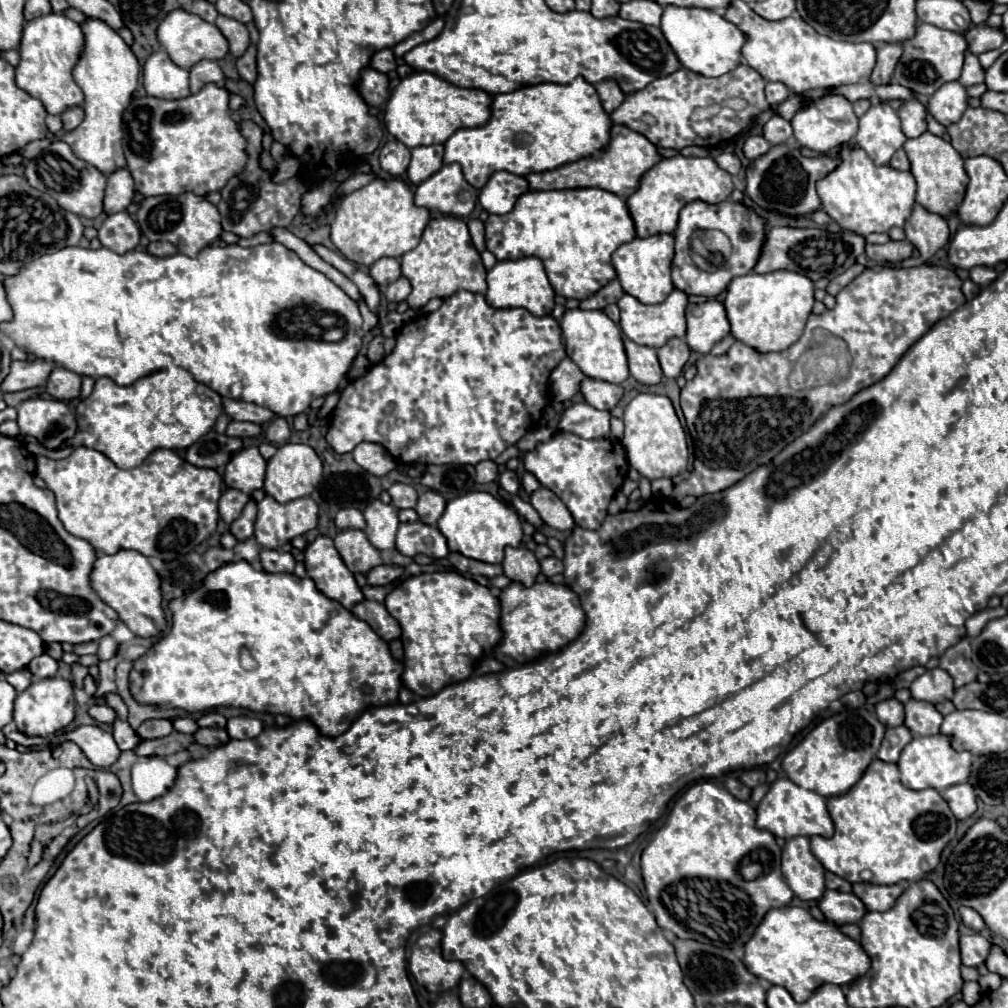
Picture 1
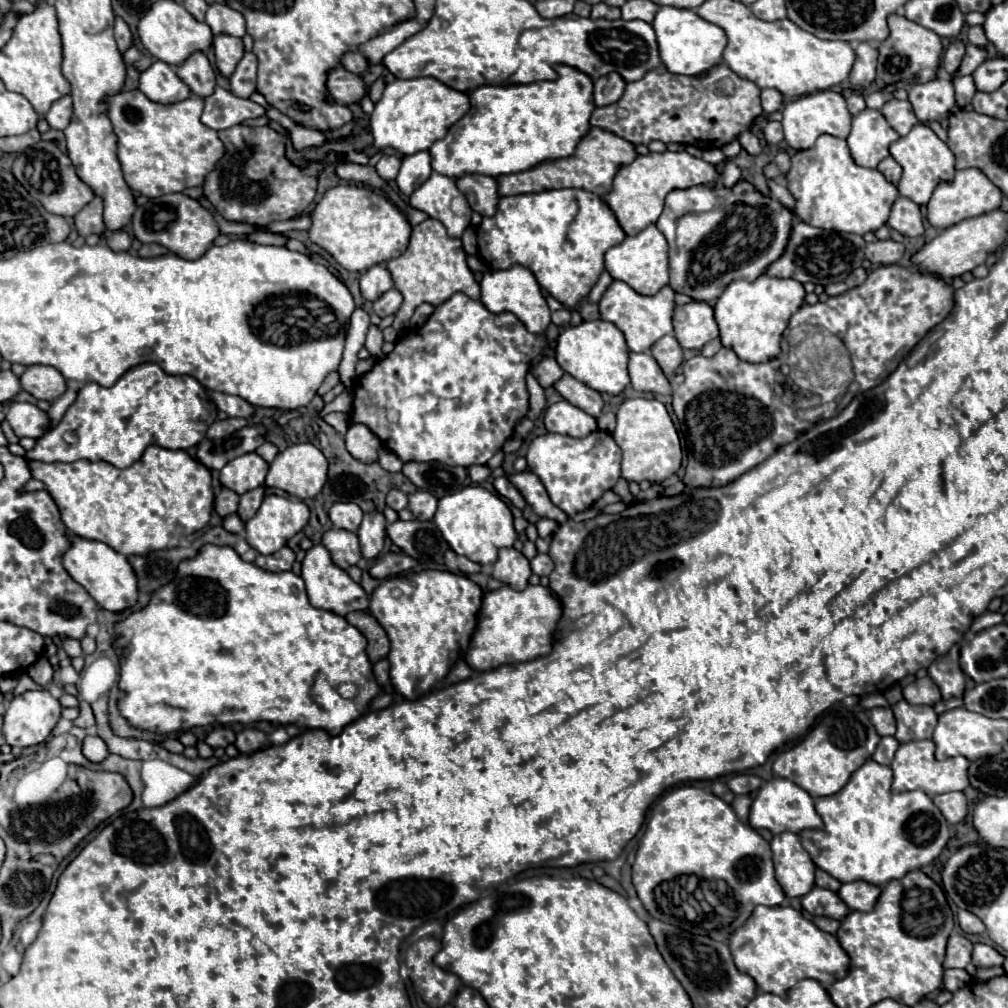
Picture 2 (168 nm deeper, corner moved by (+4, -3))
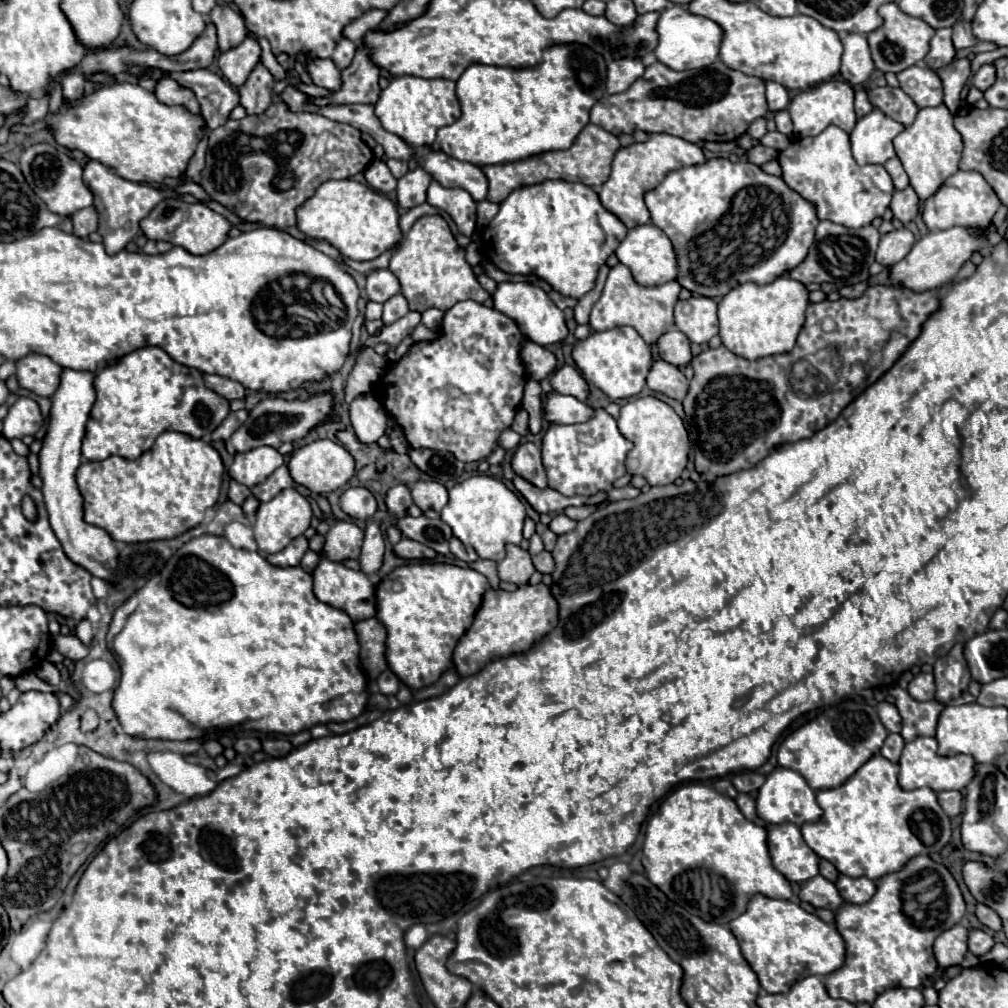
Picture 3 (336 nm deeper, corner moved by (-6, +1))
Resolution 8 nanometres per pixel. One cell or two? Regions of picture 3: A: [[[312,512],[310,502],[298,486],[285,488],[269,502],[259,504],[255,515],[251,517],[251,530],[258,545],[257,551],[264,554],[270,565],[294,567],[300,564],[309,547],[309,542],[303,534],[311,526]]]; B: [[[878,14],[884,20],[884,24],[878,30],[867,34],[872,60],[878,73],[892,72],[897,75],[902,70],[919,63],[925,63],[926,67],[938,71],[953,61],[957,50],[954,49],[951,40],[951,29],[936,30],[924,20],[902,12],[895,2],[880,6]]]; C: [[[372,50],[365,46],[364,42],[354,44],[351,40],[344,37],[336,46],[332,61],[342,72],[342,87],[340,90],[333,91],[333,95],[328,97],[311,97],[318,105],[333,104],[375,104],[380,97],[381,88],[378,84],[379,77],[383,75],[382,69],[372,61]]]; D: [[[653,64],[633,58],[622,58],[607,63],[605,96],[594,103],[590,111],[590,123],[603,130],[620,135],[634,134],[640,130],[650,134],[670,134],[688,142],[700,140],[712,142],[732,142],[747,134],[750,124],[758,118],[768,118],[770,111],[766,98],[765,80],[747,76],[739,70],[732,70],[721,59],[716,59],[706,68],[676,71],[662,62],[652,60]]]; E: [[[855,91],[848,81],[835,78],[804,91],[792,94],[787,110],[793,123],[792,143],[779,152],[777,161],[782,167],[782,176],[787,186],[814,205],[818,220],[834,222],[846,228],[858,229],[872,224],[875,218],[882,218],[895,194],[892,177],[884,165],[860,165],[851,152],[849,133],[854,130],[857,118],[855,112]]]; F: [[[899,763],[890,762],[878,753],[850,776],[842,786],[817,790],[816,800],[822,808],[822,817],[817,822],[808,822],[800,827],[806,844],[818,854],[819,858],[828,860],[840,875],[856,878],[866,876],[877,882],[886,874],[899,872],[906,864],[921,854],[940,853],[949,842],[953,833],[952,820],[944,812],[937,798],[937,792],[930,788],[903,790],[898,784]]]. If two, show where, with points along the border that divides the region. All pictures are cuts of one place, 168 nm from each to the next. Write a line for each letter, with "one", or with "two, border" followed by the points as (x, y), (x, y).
A: two, border (302, 535), (298, 535), (283, 549), (264, 555)
B: two, border (936, 30), (929, 42), (929, 51), (923, 58), (923, 62)
C: two, border (357, 44), (351, 63), (341, 71)
D: two, border (646, 64), (641, 75), (627, 89), (619, 93), (607, 94)
E: two, border (848, 133), (837, 125), (831, 124), (816, 135), (796, 136), (794, 138)
F: one

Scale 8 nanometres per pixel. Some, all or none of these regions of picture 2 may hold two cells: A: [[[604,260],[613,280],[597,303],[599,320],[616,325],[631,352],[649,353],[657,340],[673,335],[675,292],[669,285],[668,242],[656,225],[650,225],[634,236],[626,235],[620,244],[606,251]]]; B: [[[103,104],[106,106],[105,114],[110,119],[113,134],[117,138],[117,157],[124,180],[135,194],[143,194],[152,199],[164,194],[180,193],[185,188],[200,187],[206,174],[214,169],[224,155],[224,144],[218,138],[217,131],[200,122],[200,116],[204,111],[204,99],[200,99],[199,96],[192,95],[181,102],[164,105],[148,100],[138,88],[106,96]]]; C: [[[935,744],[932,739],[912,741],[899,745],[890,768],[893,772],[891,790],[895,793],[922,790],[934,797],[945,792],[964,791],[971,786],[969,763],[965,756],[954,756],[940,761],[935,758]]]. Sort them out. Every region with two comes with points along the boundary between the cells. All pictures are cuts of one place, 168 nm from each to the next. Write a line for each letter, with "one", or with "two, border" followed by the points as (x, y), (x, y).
A: two, border (613, 280), (625, 281), (634, 290), (646, 295), (668, 285)
B: one
C: one

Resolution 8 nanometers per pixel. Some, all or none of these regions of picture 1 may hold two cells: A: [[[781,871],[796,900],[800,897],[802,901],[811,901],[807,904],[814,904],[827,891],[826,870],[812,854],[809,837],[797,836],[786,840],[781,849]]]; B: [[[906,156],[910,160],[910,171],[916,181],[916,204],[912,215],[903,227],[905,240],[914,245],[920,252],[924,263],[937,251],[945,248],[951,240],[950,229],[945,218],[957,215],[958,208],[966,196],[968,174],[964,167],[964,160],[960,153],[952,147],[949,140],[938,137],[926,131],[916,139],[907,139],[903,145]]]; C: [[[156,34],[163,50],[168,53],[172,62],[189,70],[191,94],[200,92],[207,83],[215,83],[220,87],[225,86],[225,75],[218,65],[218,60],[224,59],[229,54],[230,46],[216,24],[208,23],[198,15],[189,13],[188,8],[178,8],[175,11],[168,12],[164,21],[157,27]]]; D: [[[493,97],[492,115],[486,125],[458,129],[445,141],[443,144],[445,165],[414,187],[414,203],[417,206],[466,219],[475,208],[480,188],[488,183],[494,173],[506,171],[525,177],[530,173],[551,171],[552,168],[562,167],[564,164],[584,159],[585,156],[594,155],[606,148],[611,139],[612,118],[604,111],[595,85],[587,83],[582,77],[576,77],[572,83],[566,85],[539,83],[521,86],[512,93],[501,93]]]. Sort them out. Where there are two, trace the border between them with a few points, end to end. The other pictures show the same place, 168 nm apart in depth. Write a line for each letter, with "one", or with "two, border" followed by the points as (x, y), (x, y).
A: one
B: two, border (916, 204), (921, 204), (928, 211), (939, 214), (944, 218)
C: two, border (217, 62), (204, 59), (196, 62), (188, 69)
D: two, border (445, 164), (455, 162), (459, 166), (463, 177), (478, 190)

